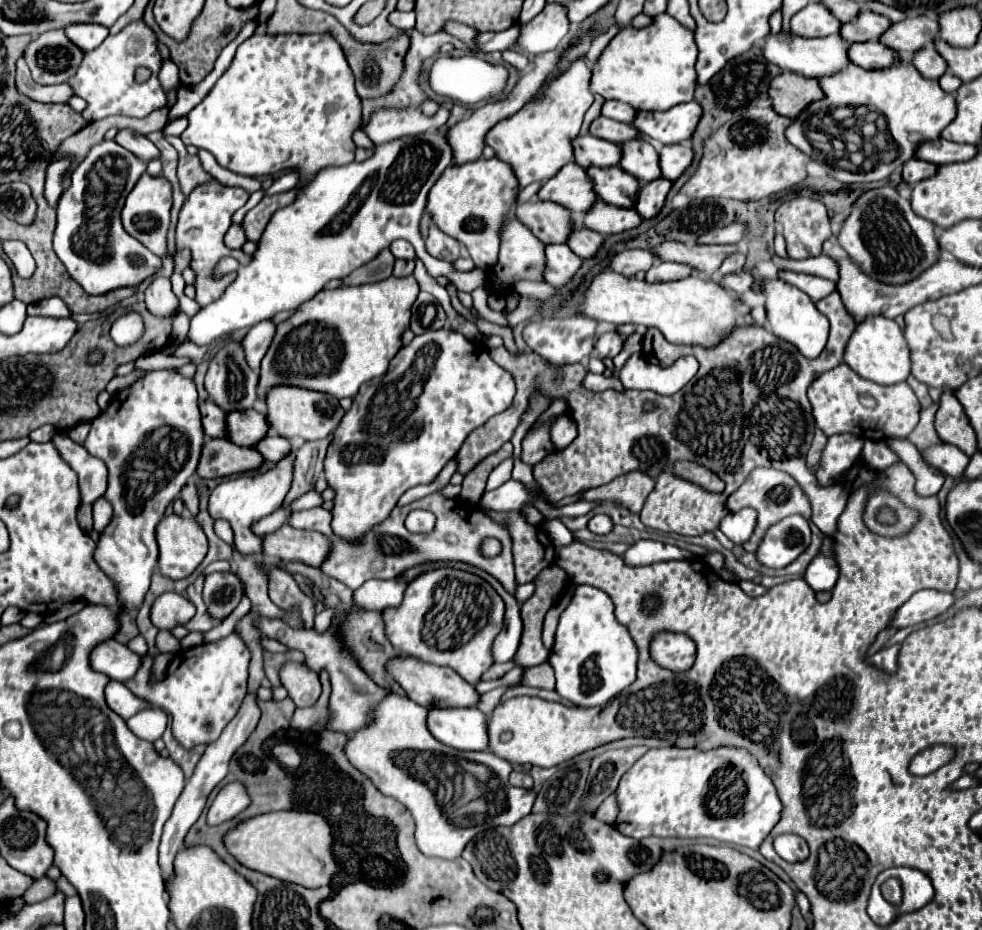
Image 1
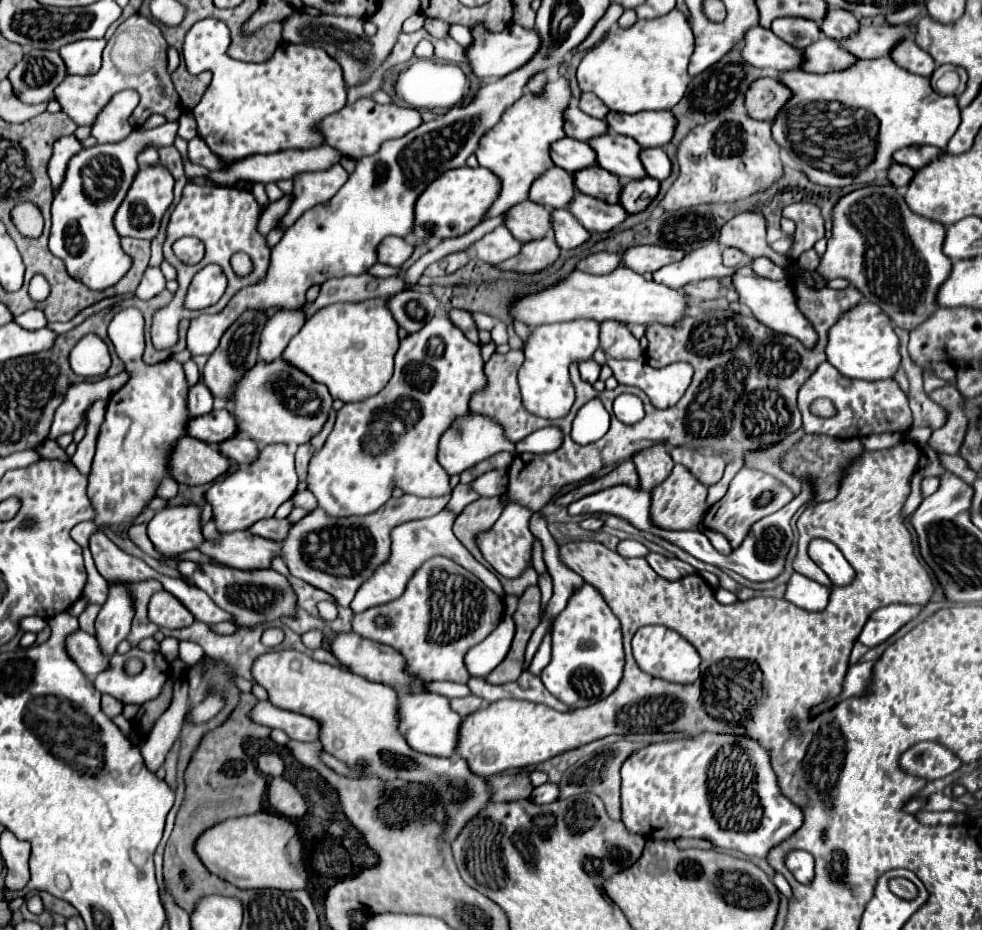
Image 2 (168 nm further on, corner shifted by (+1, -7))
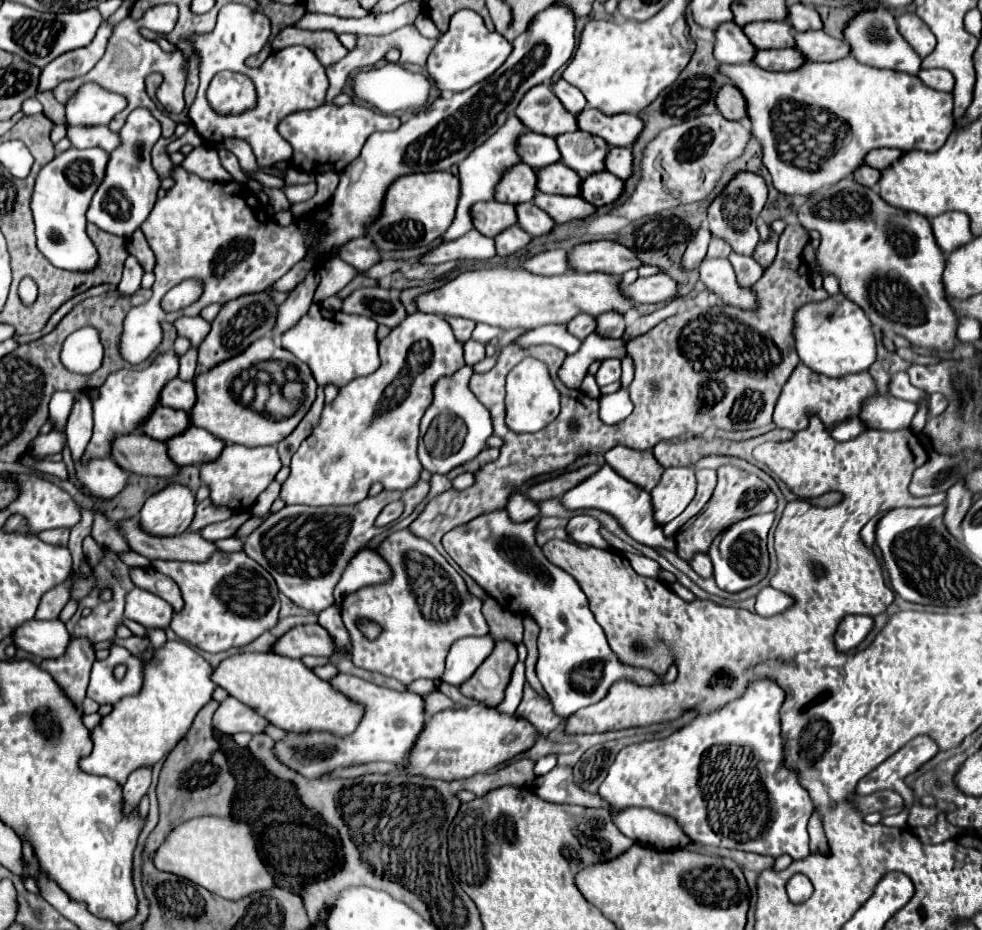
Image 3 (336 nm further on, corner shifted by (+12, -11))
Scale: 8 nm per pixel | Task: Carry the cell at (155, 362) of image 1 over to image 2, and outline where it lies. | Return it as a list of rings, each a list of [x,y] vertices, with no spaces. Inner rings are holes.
[[[122,372],[114,378],[102,378],[96,382],[80,382],[68,388],[64,402],[54,414],[54,422],[52,422],[48,438],[58,438],[60,434],[74,434],[88,406],[92,406],[96,400],[108,400],[120,386],[126,384],[126,380],[128,380],[128,374]]]

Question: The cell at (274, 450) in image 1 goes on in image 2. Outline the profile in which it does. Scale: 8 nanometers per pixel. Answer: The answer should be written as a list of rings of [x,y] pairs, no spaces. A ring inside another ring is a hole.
[[[238,436],[232,438],[232,440],[224,440],[224,444],[218,444],[216,448],[218,448],[218,452],[222,456],[230,458],[238,466],[248,466],[256,458],[256,454],[260,450],[252,440],[238,438]]]

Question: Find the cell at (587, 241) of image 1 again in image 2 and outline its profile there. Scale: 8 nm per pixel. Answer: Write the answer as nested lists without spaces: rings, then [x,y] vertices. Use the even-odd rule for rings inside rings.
[[[564,208],[552,210],[552,232],[556,238],[556,244],[564,250],[576,248],[582,242],[588,240],[588,232],[578,224],[578,220]]]

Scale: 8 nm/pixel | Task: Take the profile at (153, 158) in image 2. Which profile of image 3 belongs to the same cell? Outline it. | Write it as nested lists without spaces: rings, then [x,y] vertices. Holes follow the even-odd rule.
[[[69,126],[67,128],[67,136],[69,136],[69,140],[71,140],[71,144],[75,148],[99,146],[105,152],[111,154],[115,148],[121,146],[119,134],[111,132],[107,126],[105,128],[77,128],[77,126]]]

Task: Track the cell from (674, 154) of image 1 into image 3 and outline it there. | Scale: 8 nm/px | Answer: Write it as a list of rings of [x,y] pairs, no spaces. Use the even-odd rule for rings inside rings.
[[[611,148],[609,150],[609,172],[621,180],[629,180],[633,176],[633,152],[631,148]]]

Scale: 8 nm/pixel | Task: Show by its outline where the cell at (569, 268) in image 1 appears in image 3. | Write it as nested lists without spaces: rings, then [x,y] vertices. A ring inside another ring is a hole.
[[[513,226],[513,228],[501,232],[501,236],[495,238],[497,254],[501,258],[507,258],[507,256],[523,250],[529,242],[531,242],[531,236],[525,230],[521,230],[521,226]]]

